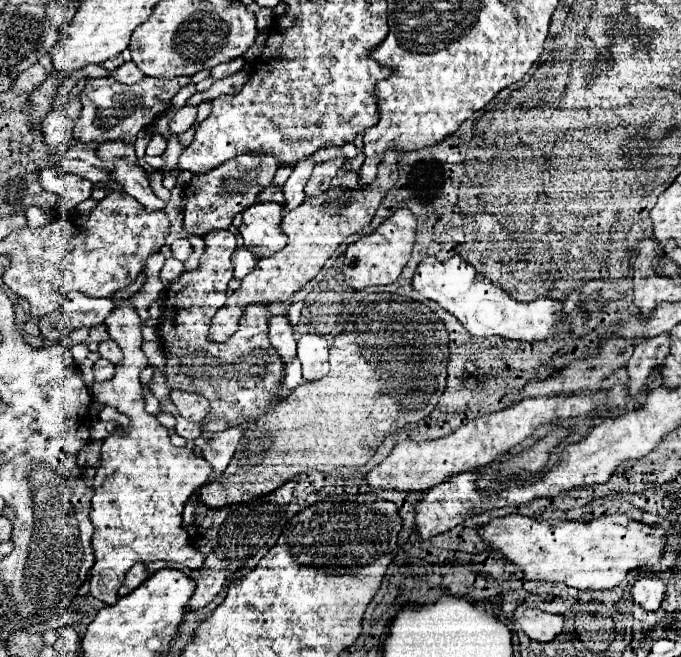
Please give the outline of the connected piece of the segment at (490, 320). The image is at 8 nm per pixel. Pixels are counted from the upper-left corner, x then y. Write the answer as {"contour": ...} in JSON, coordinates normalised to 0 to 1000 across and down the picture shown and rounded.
{"contour":[[[637,390],[626,393],[626,399],[620,399],[611,411],[605,435],[628,457],[643,460],[652,472],[667,478],[693,511],[728,508],[752,518],[799,518],[811,511],[811,496],[822,496],[822,502],[837,502],[825,478],[825,463],[819,457],[793,454],[775,463],[758,460],[720,423],[705,420],[696,405],[687,402],[678,390],[667,390],[658,399],[643,399]]]}

